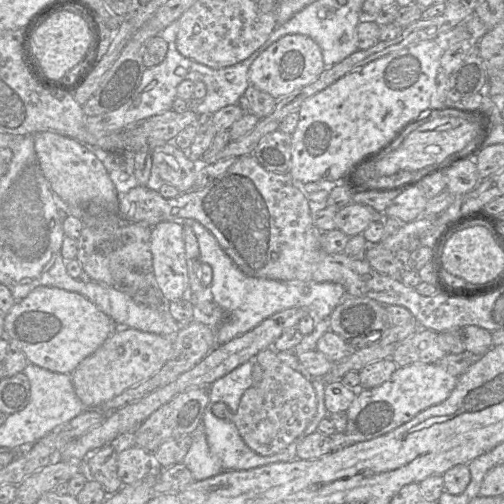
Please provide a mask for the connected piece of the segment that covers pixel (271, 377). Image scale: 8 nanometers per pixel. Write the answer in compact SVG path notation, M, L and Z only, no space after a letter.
M273 347L257 353L255 362L263 370L262 380L243 393L233 422L250 449L270 456L283 451L302 434L317 412L317 399L312 382L283 363Z

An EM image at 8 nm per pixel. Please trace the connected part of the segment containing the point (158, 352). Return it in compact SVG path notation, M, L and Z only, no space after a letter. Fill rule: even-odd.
M117 327L103 344L84 358L71 373L75 393L86 408L100 408L103 403L124 390L153 376L167 362L171 353L172 337L130 327Z

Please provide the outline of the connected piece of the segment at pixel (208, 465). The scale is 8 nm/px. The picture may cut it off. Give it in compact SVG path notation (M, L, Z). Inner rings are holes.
M201 423L190 434L192 443L182 463L190 470L194 481L201 481L224 471L219 459L210 451Z

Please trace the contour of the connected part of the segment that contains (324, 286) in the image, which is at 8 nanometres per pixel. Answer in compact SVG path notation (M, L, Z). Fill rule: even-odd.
M178 221L188 223L192 228L199 246L201 262L211 266L213 277L208 288L208 295L219 307L226 312L226 320L218 325L216 332L216 345L225 344L232 339L248 332L258 326L262 321L270 316L293 307L302 307L310 312L314 319L314 324L328 319L336 306L347 296L344 287L332 282L304 282L299 280L278 281L271 279L249 277L243 274L234 264L231 258L221 248L213 234L197 221Z

